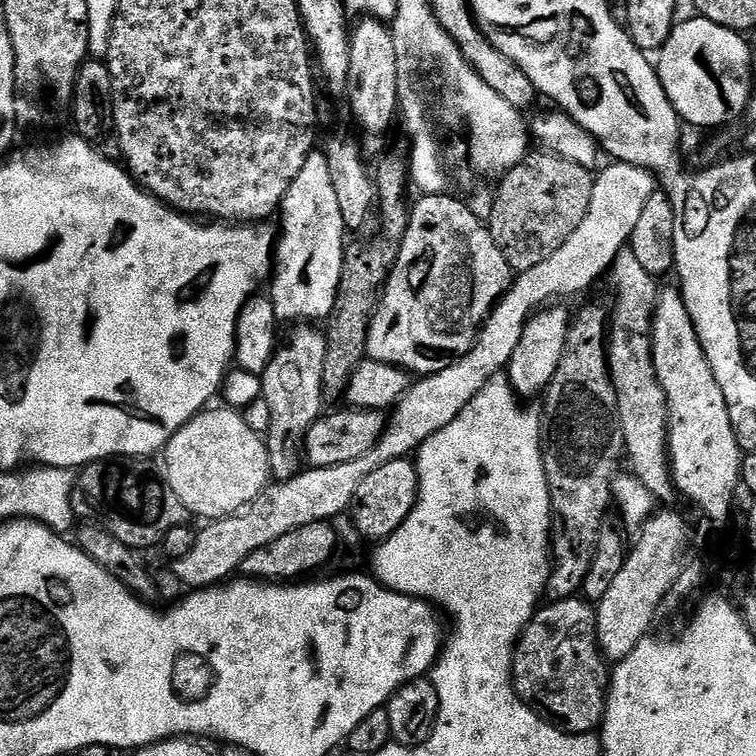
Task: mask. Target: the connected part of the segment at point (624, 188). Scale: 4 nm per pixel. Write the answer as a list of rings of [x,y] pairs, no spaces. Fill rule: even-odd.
[[[612,162],[609,165],[609,168],[595,173],[590,194],[590,210],[586,210],[586,218],[582,218],[578,230],[574,230],[574,234],[570,234],[570,238],[566,238],[566,242],[562,242],[562,246],[558,246],[558,250],[554,250],[550,258],[538,262],[538,266],[530,266],[530,270],[519,273],[513,279],[507,292],[501,296],[495,308],[488,313],[488,319],[484,321],[484,326],[480,329],[476,344],[466,355],[458,358],[450,366],[446,366],[446,370],[438,370],[428,376],[419,377],[409,387],[407,394],[391,409],[382,438],[371,450],[362,454],[362,458],[354,462],[346,462],[342,466],[308,468],[297,472],[296,476],[289,480],[269,483],[268,487],[263,488],[258,494],[258,498],[254,498],[252,504],[248,504],[234,514],[223,516],[220,520],[205,523],[203,525],[205,528],[201,527],[196,533],[196,541],[190,554],[175,561],[174,571],[181,582],[192,590],[213,587],[227,581],[233,574],[239,573],[242,562],[246,562],[250,554],[269,548],[274,541],[282,538],[282,534],[290,534],[290,530],[310,526],[314,522],[335,521],[335,516],[340,516],[343,512],[345,515],[351,509],[356,487],[360,485],[362,478],[366,478],[366,474],[374,474],[378,466],[386,466],[386,462],[391,460],[411,457],[420,445],[426,443],[434,434],[438,434],[442,426],[450,426],[450,422],[454,422],[454,418],[458,418],[458,414],[466,410],[468,403],[479,394],[482,386],[486,386],[488,380],[493,380],[495,376],[501,375],[507,369],[510,358],[514,354],[514,346],[518,346],[518,338],[522,338],[522,330],[528,324],[530,317],[536,315],[537,311],[545,306],[559,301],[556,300],[559,296],[576,296],[579,292],[586,291],[603,272],[605,275],[612,267],[613,258],[631,241],[634,225],[638,223],[638,218],[642,215],[642,209],[646,207],[650,194],[658,191],[657,177],[653,176],[647,168],[619,162]]]

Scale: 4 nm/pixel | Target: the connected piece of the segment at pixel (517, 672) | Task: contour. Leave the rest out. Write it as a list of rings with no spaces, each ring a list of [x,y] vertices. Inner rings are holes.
[[[574,595],[537,608],[512,656],[512,684],[520,701],[562,734],[595,733],[604,722],[610,687],[610,664],[600,653],[595,607]]]

